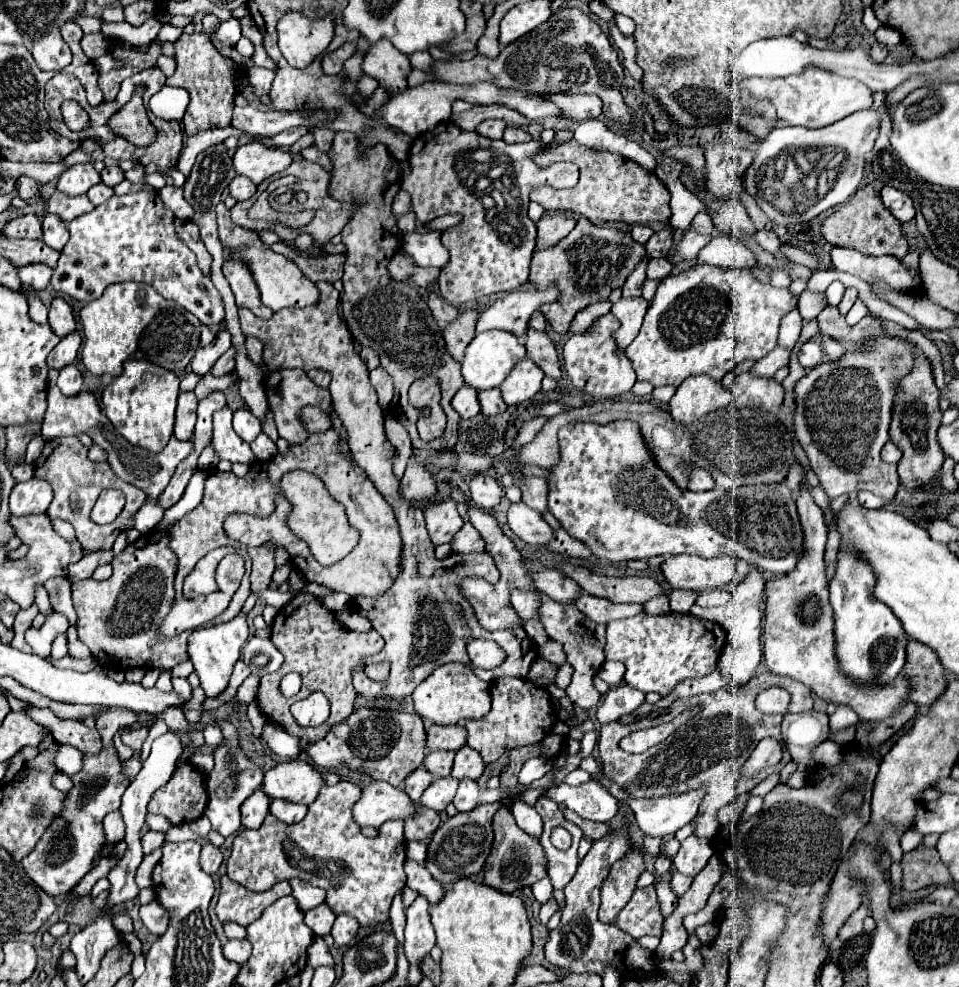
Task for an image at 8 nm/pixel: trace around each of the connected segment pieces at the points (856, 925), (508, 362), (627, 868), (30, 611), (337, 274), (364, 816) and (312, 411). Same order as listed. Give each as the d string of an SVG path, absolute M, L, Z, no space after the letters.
M863 904L859 910L855 910L851 916L849 916L849 920L841 926L841 930L839 930L839 942L847 942L847 940L851 940L851 938L855 938L855 936L859 936L861 934L861 930L863 930L863 918L869 914L869 910L867 910L867 906Z
M489 330L483 334L477 334L473 338L473 342L467 346L465 358L461 362L461 372L465 378L465 384L477 388L477 390L489 390L489 388L497 388L507 374L511 372L511 368L521 362L527 356L527 348L525 344L521 344L521 340L511 334L511 332L503 332L503 330Z
M631 842L631 856L627 856L627 860L615 862L607 880L603 882L601 908L599 908L599 918L603 922L615 920L617 912L627 904L633 890L637 888L635 884L643 870L645 870L643 856L635 850L635 846Z
M37 604L29 606L27 610L19 610L19 612L17 612L17 618L15 618L15 624L13 624L15 638L13 638L13 642L11 642L11 644L15 644L15 648L21 648L23 652L33 652L33 650L31 650L31 646L25 642L25 630L31 626L33 618L37 616L37 612L39 612Z
M277 242L271 246L275 252L291 258L301 272L313 280L327 280L327 282L335 282L341 280L343 276L343 266L345 266L345 254L333 254L333 256L317 256L317 258L307 258L307 256L299 256L295 254L291 248L287 248L283 242Z
M373 782L363 786L363 796L353 808L353 816L361 828L379 828L387 820L407 820L417 814L411 798L403 788L387 782Z
M305 408L303 412L303 422L307 422L309 426L309 432L311 434L317 434L317 432L325 432L333 426L331 418L323 412L319 412L319 408Z

